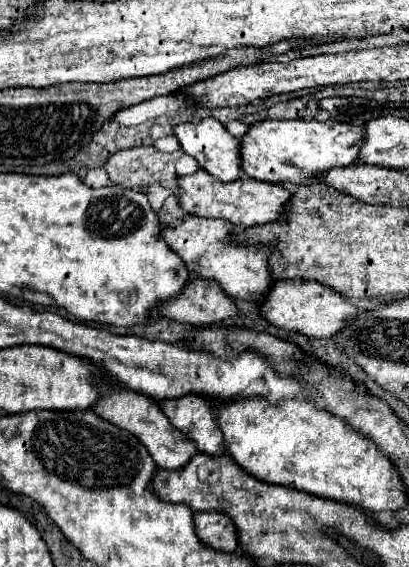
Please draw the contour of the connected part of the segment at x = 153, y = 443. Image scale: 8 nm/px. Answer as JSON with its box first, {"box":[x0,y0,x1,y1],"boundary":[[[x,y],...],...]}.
{"box":[94,387,198,469],"boundary":[[[102,387],[102,393],[104,393],[104,399],[94,407],[94,411],[100,417],[108,419],[110,423],[118,425],[120,429],[126,429],[132,435],[136,435],[144,443],[144,447],[148,449],[148,453],[152,455],[152,459],[156,461],[158,467],[180,469],[192,459],[192,455],[198,453],[196,443],[192,443],[192,439],[188,435],[184,435],[170,423],[170,419],[162,413],[158,401],[148,399],[148,395],[140,395],[136,391],[116,389],[116,387],[112,387],[112,389]]]}

